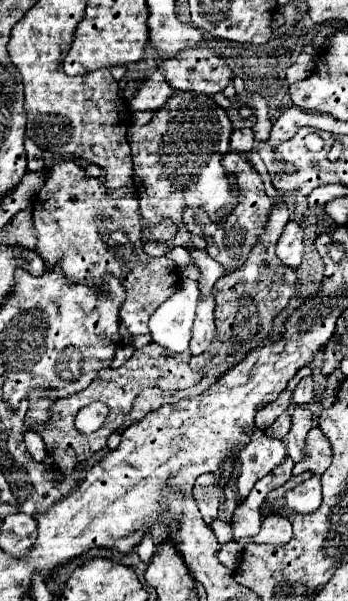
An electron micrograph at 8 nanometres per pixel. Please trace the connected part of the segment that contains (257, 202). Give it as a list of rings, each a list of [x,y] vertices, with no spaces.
[[[226,153],[222,159],[222,167],[228,173],[236,175],[238,181],[238,205],[232,209],[230,217],[226,217],[226,221],[222,223],[206,223],[204,229],[194,229],[192,225],[188,225],[186,221],[186,229],[190,229],[190,233],[196,231],[196,235],[206,237],[206,251],[210,257],[214,257],[220,265],[226,265],[226,273],[234,273],[234,269],[240,269],[246,263],[246,255],[250,253],[250,249],[254,247],[254,243],[258,241],[258,237],[262,235],[262,229],[266,227],[270,209],[274,207],[272,201],[268,199],[268,195],[264,193],[264,183],[260,173],[252,167],[252,163],[248,161],[248,155],[240,155],[240,153]]]

